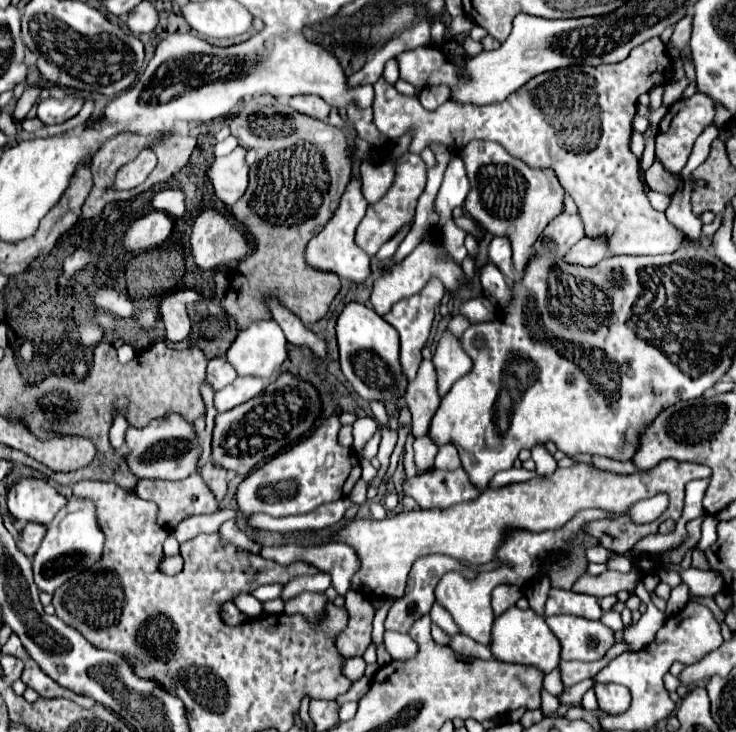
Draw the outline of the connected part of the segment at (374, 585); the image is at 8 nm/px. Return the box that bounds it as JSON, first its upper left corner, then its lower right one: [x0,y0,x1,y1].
[332,460,710,598]

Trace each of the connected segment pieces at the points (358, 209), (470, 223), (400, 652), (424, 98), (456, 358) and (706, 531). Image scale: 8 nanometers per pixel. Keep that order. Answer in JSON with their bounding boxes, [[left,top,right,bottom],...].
[[306,180,370,282],[454,218,482,238],[384,630,416,660],[420,86,450,110],[432,332,472,398],[698,514,718,550]]

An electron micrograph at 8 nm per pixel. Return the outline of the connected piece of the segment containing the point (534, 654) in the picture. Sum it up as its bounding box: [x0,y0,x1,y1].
[492,606,560,674]

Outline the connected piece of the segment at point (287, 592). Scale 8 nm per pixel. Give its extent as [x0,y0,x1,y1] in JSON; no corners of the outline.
[280,572,332,600]

